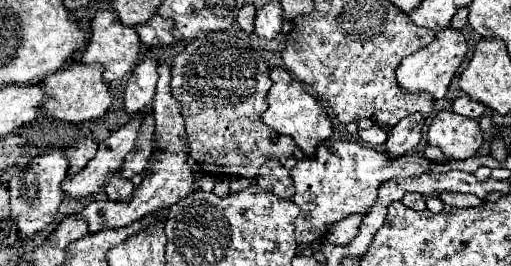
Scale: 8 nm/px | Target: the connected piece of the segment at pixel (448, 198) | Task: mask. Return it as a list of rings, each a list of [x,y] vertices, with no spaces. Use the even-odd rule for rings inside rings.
[[[442,193],[440,199],[452,207],[480,207],[482,199],[470,193]]]

